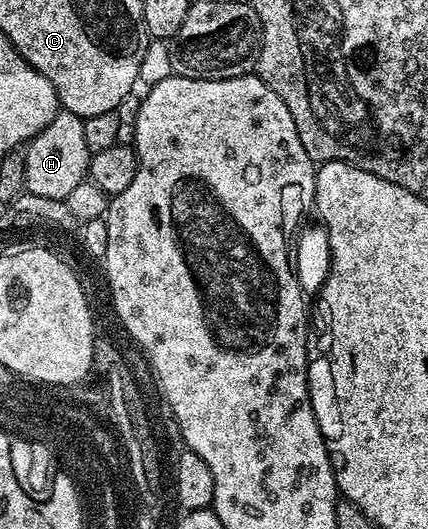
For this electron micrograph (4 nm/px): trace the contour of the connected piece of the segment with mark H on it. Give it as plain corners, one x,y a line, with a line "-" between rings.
59,110
54,120
48,124
39,135
25,144
24,154
26,156
26,191
40,197
52,197
53,199
64,199
76,185
80,185
87,178
90,170
91,151
84,141
84,121
79,115
70,111

